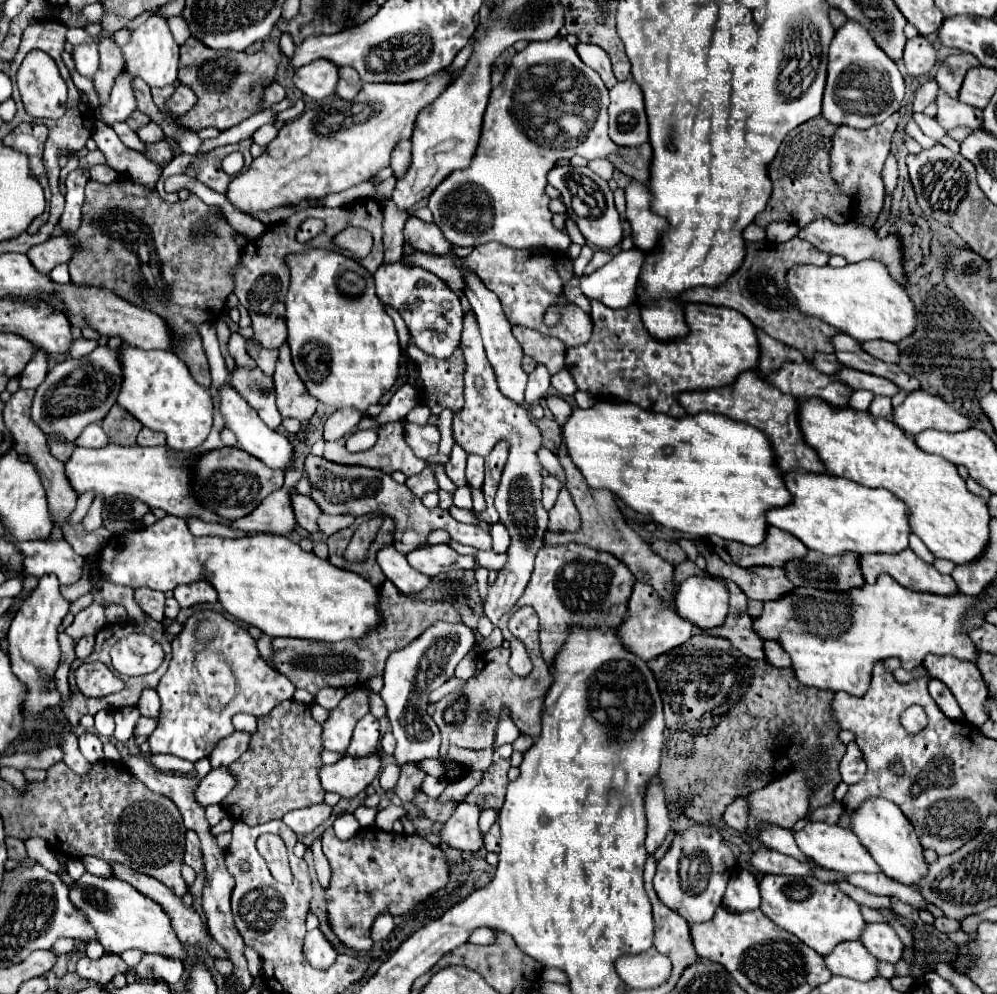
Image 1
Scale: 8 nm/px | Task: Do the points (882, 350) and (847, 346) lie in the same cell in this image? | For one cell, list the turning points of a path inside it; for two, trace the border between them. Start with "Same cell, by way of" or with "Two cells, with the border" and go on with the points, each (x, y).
Two cells, with the border (861, 343), (861, 347), (863, 347), (863, 349), (867, 353), (869, 353), (869, 355), (875, 357), (875, 359), (884, 361), (885, 363), (898, 364)

